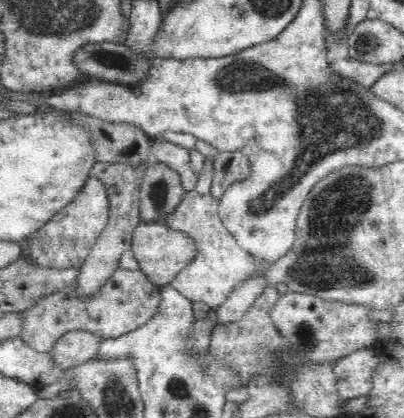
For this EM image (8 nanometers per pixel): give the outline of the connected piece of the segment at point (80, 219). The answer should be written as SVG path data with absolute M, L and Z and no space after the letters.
M89 177L79 195L59 210L43 228L21 240L22 257L29 263L49 269L66 270L83 267L85 260L107 226L109 220L109 196L103 181Z

